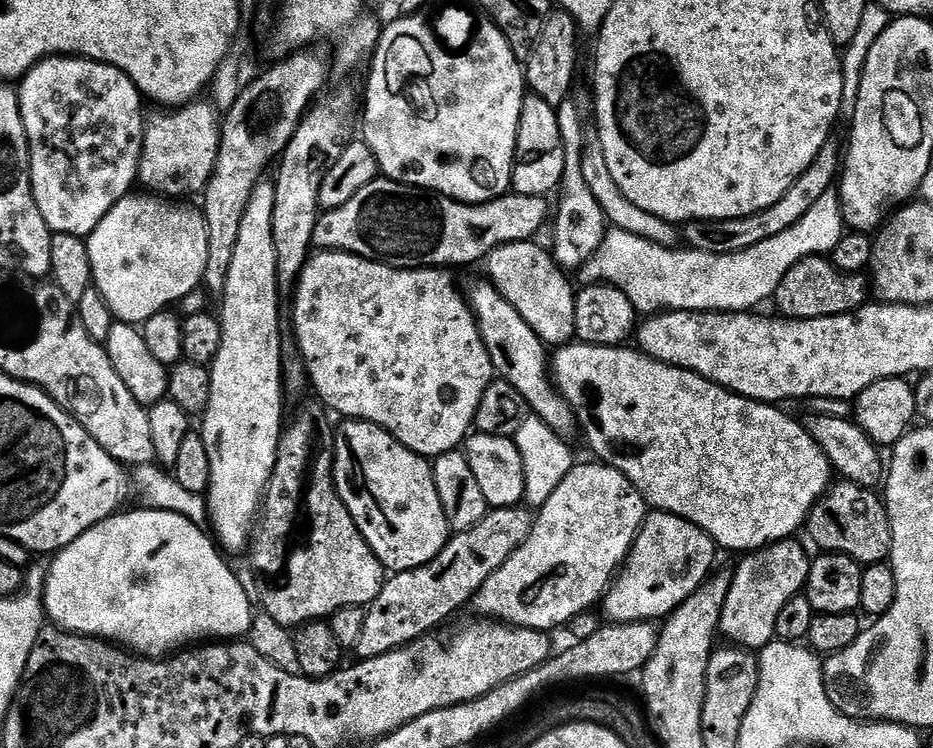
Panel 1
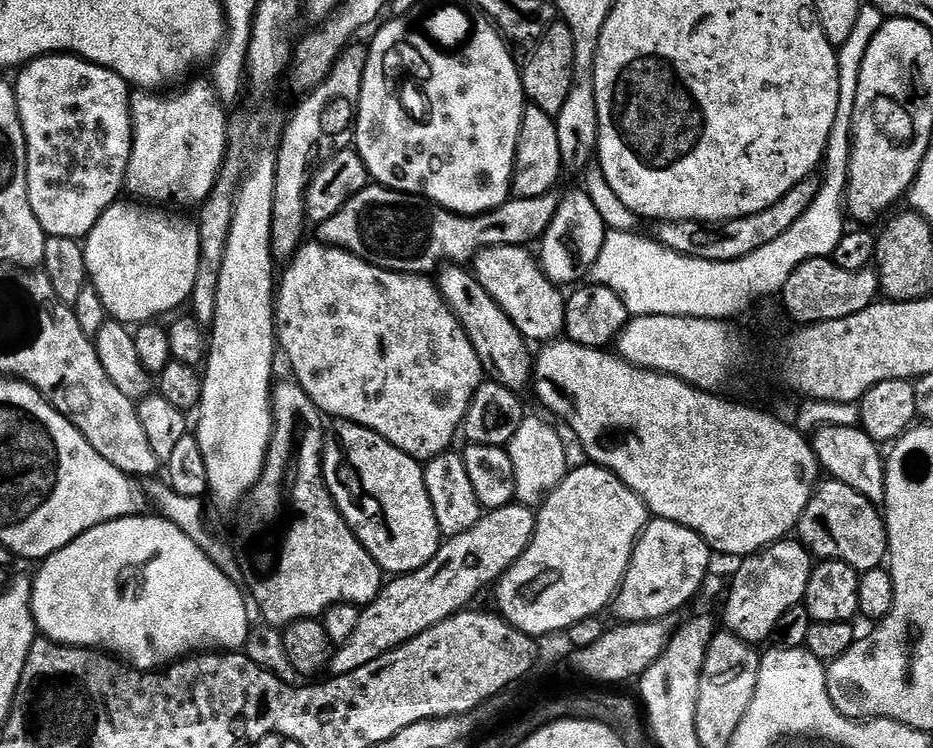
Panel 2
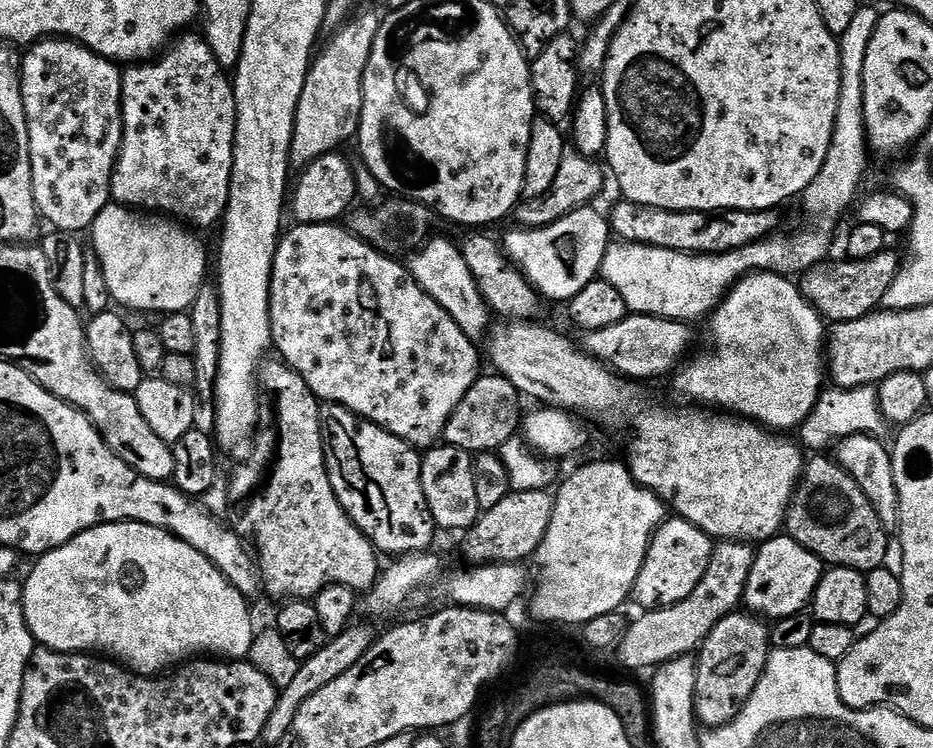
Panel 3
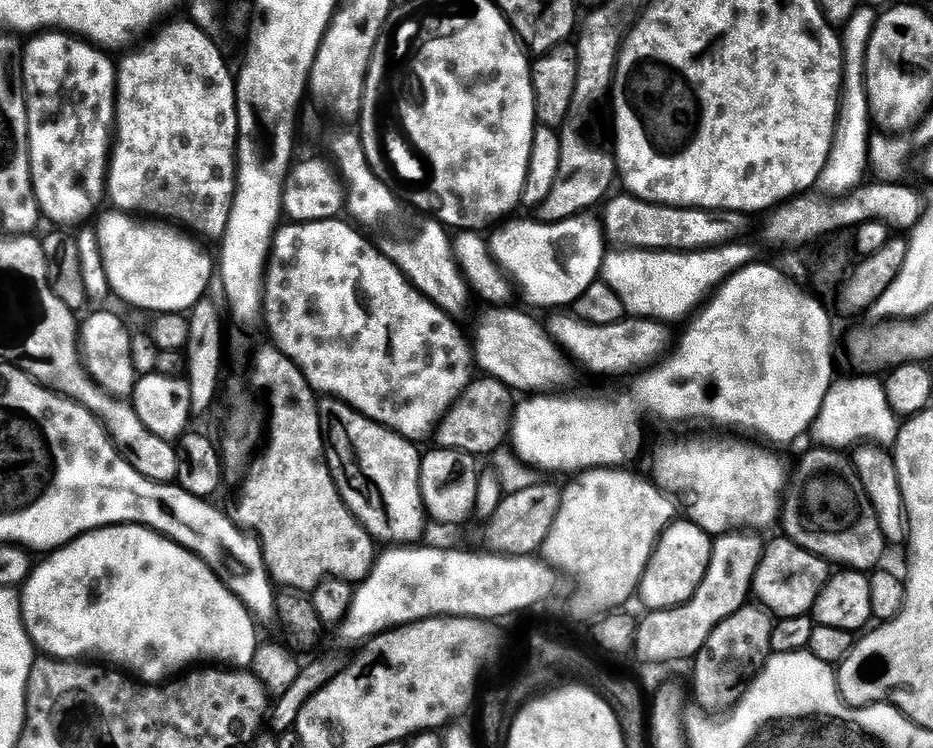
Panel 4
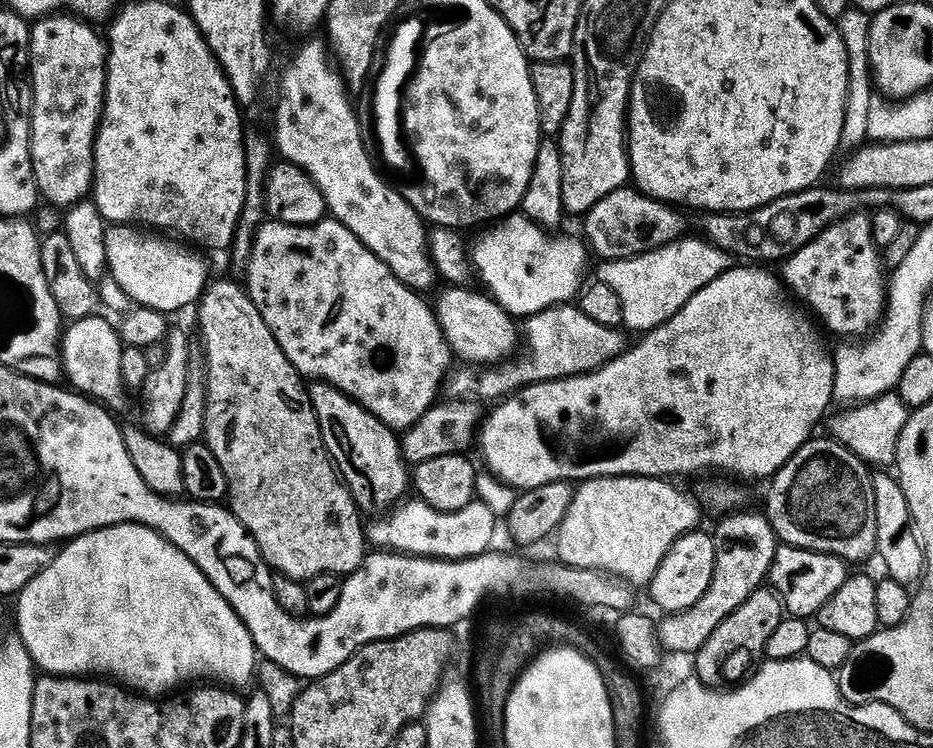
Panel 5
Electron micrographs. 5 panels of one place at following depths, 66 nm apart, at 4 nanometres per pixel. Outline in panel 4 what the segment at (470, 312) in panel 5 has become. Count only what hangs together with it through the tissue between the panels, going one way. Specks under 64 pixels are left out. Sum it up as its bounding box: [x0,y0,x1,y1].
[474,306,560,394]

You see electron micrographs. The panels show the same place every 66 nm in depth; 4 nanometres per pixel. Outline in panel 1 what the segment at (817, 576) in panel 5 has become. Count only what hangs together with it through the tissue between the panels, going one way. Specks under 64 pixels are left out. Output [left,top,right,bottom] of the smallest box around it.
[720,539,812,650]

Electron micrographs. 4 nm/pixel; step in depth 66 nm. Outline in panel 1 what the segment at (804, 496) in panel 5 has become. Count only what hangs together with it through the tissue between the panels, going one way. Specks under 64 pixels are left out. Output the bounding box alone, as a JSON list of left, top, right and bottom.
[806,482,892,566]

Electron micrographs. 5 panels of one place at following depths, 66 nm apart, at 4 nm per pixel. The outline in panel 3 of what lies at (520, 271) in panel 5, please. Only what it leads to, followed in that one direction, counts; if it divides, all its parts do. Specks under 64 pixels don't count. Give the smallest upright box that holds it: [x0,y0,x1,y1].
[502,206,610,302]

